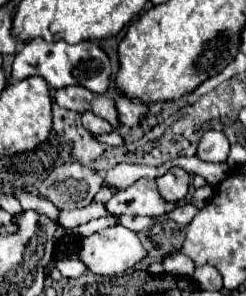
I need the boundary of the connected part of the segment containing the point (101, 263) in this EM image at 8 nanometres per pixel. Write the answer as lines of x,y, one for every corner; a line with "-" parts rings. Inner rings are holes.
119,224
91,234
79,244
79,258
93,274
101,276
115,276
127,272
145,258
145,250
137,234

